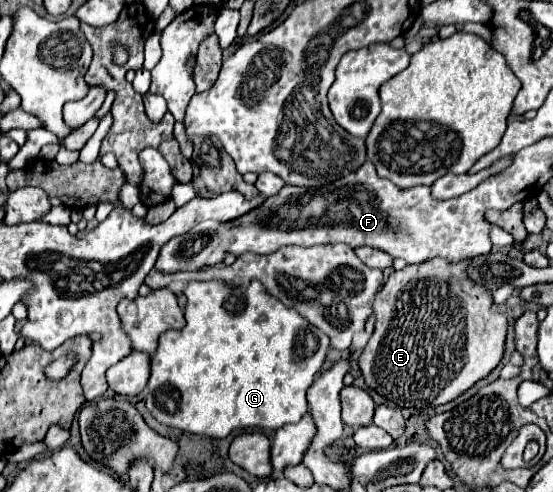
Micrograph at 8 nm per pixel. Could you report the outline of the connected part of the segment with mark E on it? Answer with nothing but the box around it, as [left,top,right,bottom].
[359,257,507,409]

